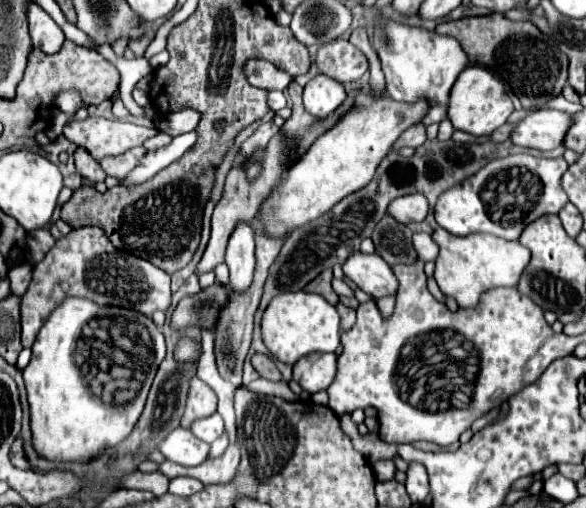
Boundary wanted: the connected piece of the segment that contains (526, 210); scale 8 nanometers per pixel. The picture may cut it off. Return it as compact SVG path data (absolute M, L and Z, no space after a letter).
M513 154L491 160L471 178L443 192L435 204L435 220L455 236L475 232L493 234L505 240L519 240L521 232L545 214L557 214L569 198L561 188L561 176L567 170L563 158L535 158L531 154Z

